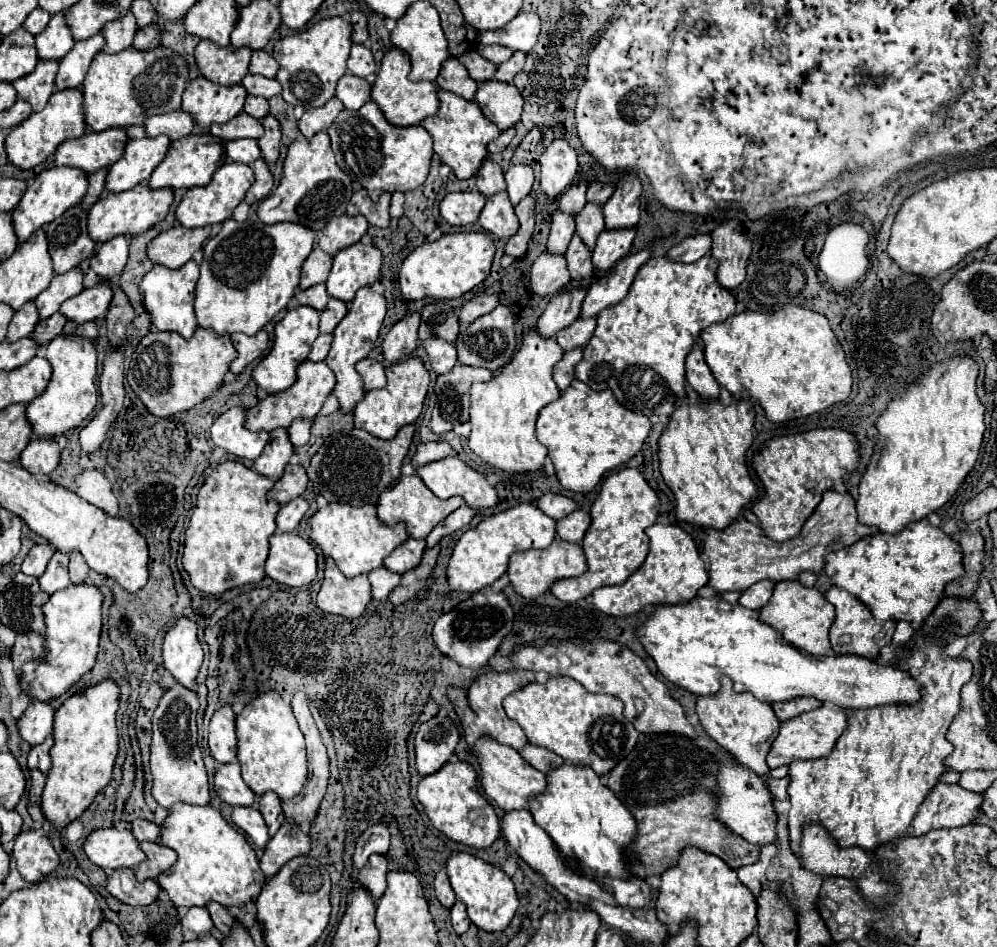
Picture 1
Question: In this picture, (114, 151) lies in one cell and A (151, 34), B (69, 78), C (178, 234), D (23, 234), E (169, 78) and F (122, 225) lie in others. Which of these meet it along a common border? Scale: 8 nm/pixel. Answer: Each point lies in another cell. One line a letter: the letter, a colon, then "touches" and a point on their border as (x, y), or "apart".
A: apart
B: apart
C: apart
D: touches (72, 166)
E: touches (106, 129)
F: apart

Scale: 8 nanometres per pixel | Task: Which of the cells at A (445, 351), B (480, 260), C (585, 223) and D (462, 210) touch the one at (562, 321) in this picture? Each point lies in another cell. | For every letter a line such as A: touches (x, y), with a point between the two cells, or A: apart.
A: apart
B: apart
C: apart
D: apart

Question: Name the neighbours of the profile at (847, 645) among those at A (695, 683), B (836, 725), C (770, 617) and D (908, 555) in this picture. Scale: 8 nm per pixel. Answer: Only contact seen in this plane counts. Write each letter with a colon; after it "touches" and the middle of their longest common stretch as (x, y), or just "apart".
A: touches (851, 654)
B: apart
C: touches (832, 621)
D: touches (864, 603)

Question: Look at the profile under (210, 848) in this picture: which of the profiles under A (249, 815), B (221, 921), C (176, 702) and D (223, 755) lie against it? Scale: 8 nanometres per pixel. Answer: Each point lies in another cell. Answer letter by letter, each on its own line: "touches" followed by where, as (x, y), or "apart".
A: touches (241, 831)
B: touches (216, 902)
C: touches (188, 803)
D: apart

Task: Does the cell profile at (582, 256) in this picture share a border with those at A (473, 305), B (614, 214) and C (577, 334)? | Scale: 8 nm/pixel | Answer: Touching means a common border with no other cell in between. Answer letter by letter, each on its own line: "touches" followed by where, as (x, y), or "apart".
A: apart
B: apart
C: apart

